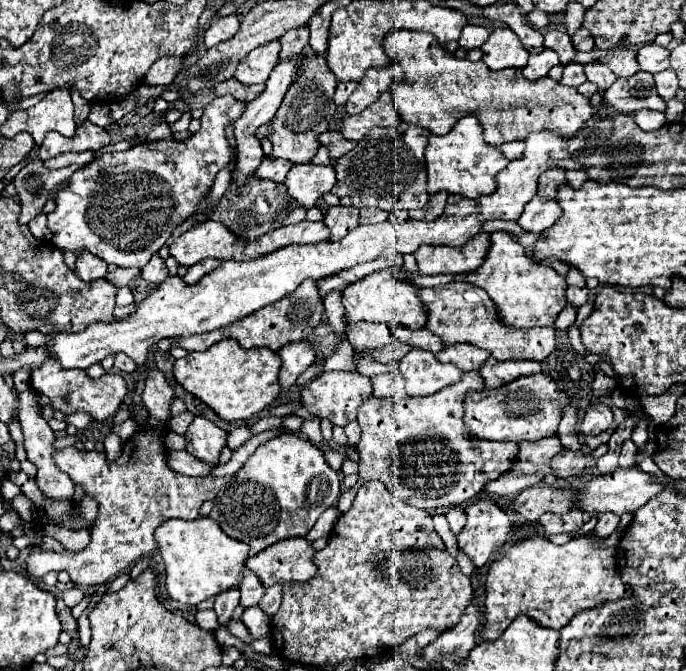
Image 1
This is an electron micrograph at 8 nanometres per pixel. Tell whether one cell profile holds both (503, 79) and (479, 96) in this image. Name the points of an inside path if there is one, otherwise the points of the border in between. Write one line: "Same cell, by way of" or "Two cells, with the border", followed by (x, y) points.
Same cell, by way of (487, 81)

